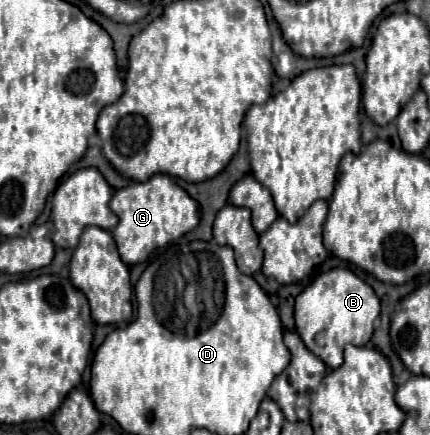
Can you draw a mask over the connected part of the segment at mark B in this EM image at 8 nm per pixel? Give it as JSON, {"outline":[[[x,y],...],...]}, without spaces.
{"outline":[[[333,268],[313,280],[295,300],[295,326],[297,334],[305,342],[305,346],[319,356],[331,370],[339,368],[343,364],[343,348],[347,344],[353,346],[365,346],[373,336],[373,322],[379,316],[379,298],[375,296],[373,288],[365,284],[361,278],[357,278],[351,270],[345,268]]]}

